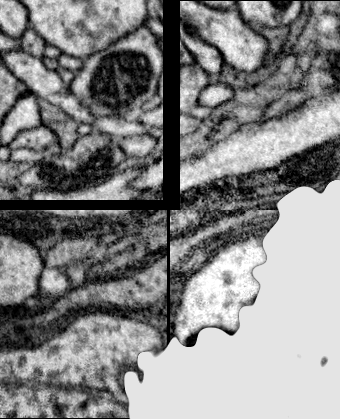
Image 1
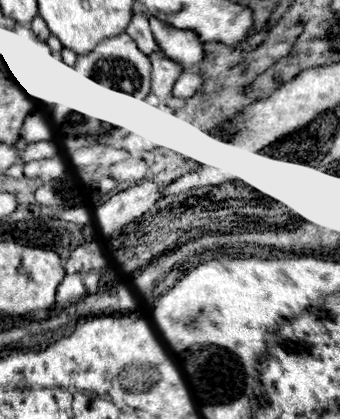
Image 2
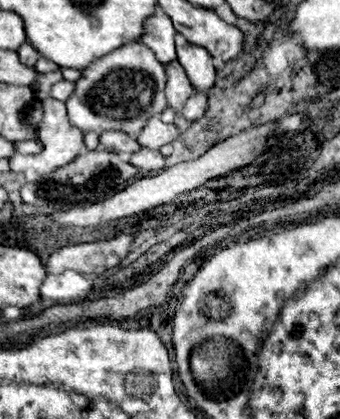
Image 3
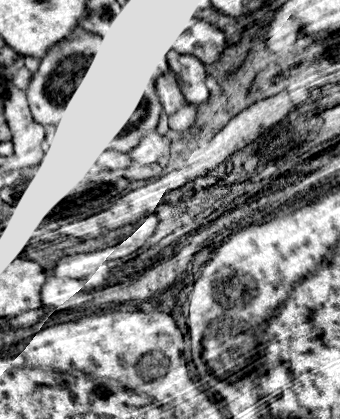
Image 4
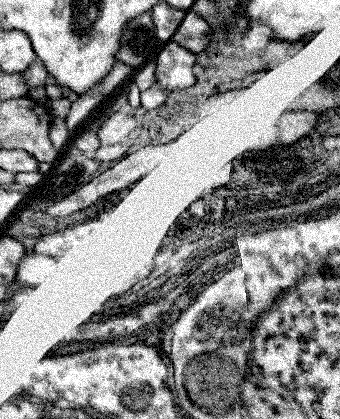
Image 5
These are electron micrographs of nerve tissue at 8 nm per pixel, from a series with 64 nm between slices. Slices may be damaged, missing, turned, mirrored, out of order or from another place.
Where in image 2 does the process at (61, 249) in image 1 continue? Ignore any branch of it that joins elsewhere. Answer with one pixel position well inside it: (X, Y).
(89, 257)

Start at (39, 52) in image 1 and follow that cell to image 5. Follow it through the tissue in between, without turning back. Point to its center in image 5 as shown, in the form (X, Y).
(35, 76)

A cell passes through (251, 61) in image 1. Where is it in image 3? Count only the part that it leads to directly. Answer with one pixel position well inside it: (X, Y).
(202, 27)

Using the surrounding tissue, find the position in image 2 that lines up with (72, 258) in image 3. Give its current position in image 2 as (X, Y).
(85, 256)

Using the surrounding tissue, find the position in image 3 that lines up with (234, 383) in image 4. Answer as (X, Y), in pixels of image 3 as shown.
(219, 403)

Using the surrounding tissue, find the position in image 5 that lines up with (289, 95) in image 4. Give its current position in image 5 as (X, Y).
(296, 115)

